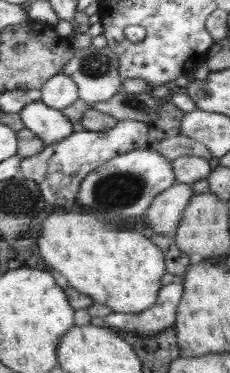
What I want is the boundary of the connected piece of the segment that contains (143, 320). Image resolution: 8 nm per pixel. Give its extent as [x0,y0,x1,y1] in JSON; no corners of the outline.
[105,278,185,333]

